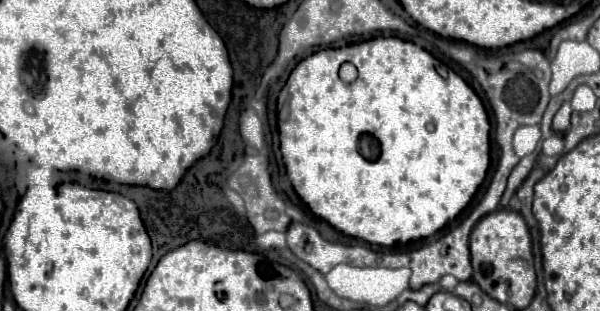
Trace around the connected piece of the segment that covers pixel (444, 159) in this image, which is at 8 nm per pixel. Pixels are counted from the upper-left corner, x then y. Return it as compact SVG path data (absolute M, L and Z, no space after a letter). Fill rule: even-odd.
M376 37L370 41L351 43L337 49L329 47L302 59L296 65L296 69L290 73L284 89L278 95L278 129L280 129L280 151L288 179L292 181L302 201L310 207L310 211L320 219L328 221L332 227L340 229L342 233L356 239L364 239L380 247L392 247L394 243L410 243L410 241L426 239L436 231L440 231L442 227L446 227L472 201L478 187L486 179L490 165L490 121L478 95L468 87L468 83L460 75L446 69L428 51L398 37ZM346 61L354 63L358 69L358 79L348 85L338 77L338 69Z

